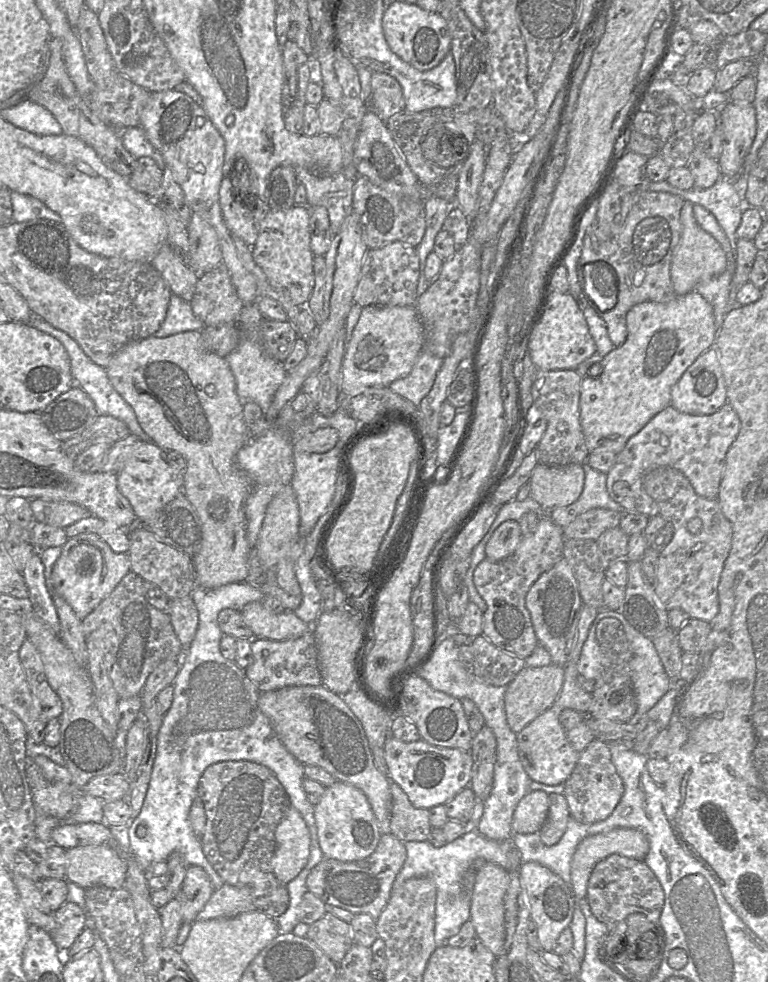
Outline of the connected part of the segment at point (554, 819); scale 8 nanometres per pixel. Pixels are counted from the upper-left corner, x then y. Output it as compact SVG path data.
M549 794L549 810L545 823L539 831L541 841L546 846L557 844L566 831L570 811L563 794Z

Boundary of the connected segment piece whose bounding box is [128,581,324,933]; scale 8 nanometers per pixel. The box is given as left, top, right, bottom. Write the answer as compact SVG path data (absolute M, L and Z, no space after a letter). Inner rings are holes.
M246 581L229 583L215 589L204 589L196 585L191 593L192 600L198 611L198 628L195 637L189 647L184 650L181 659L179 672L174 680L174 696L172 705L163 716L161 728L157 737L156 756L152 767L151 778L148 790L144 799L143 806L138 816L128 824L130 840L130 855L135 858L144 871L148 871L152 864L168 859L173 852L180 853L188 866L199 866L209 875L215 890L221 888L225 882L214 870L206 859L202 842L197 837L189 822L189 812L194 799L197 797L198 783L201 775L207 767L222 761L247 760L261 764L269 768L285 789L290 804L304 819L310 832L310 853L307 864L300 873L286 884L289 894L289 905L286 911L275 919L281 933L289 933L293 930L298 920L298 908L303 894L307 891L306 878L312 868L314 868L324 855L320 848L317 827L314 818L314 806L309 802L303 789L305 778L304 765L284 747L277 737L270 721L258 708L258 698L261 692L248 679L245 670L241 669L235 661L226 659L220 652L221 632L217 617L223 609L233 609L241 611L242 608L254 601L261 601L264 594L259 589L254 588ZM139 825L144 825L146 835L139 838L136 829Z

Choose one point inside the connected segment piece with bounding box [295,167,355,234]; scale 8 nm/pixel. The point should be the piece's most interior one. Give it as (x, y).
(334, 192)

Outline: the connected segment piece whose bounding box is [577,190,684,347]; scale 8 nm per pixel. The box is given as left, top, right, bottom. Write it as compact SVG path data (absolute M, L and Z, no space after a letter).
M639 191L632 196L632 204L625 224L604 224L595 220L587 228L581 257L577 264L578 281L588 304L605 321L610 340L615 347L627 338L626 314L636 304L645 301L667 302L675 294L670 267L672 255L681 236L680 212L684 200L667 192Z

